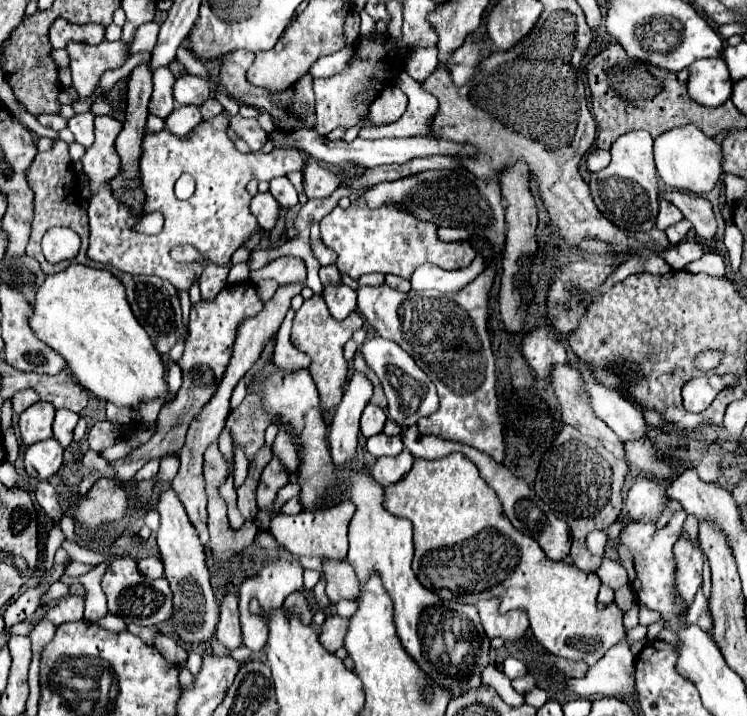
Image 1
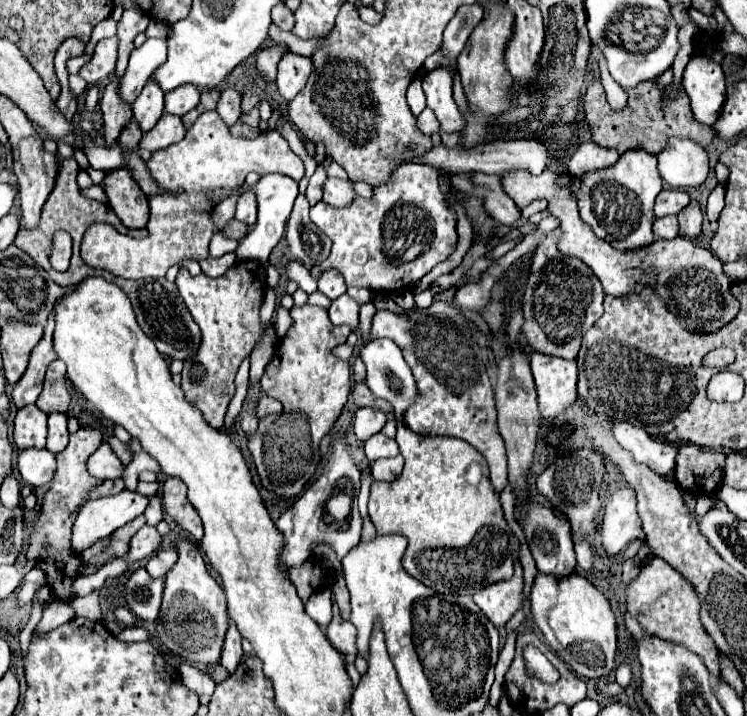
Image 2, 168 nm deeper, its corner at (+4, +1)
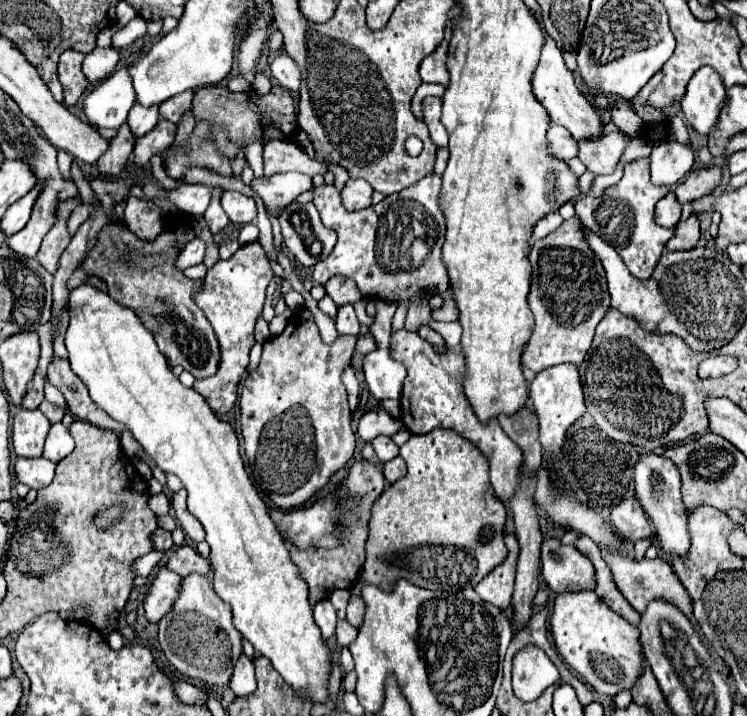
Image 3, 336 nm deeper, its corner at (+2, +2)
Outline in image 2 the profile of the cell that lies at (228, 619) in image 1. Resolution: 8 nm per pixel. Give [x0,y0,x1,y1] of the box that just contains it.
[221,623,243,673]

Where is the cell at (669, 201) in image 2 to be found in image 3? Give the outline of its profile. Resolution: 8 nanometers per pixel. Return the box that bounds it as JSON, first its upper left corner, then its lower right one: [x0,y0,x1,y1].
[675,164,723,204]

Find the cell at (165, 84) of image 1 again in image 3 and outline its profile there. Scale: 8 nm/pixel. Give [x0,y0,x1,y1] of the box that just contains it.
[127,104,159,138]

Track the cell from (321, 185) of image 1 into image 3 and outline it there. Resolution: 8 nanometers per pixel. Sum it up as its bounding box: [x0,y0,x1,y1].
[341,180,373,210]

